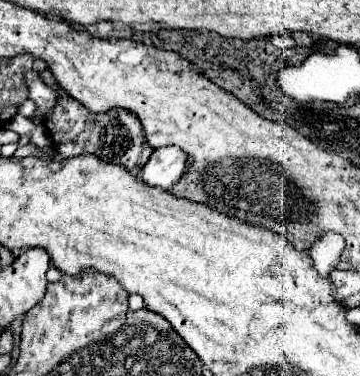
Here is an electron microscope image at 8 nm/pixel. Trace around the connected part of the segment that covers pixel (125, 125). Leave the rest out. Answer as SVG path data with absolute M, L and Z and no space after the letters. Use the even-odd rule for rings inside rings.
M58 95L58 103L48 111L44 125L60 157L92 153L106 163L118 163L126 167L132 175L140 173L140 169L146 165L154 151L146 141L140 119L134 119L134 113L122 107L106 113L92 113L70 95Z

